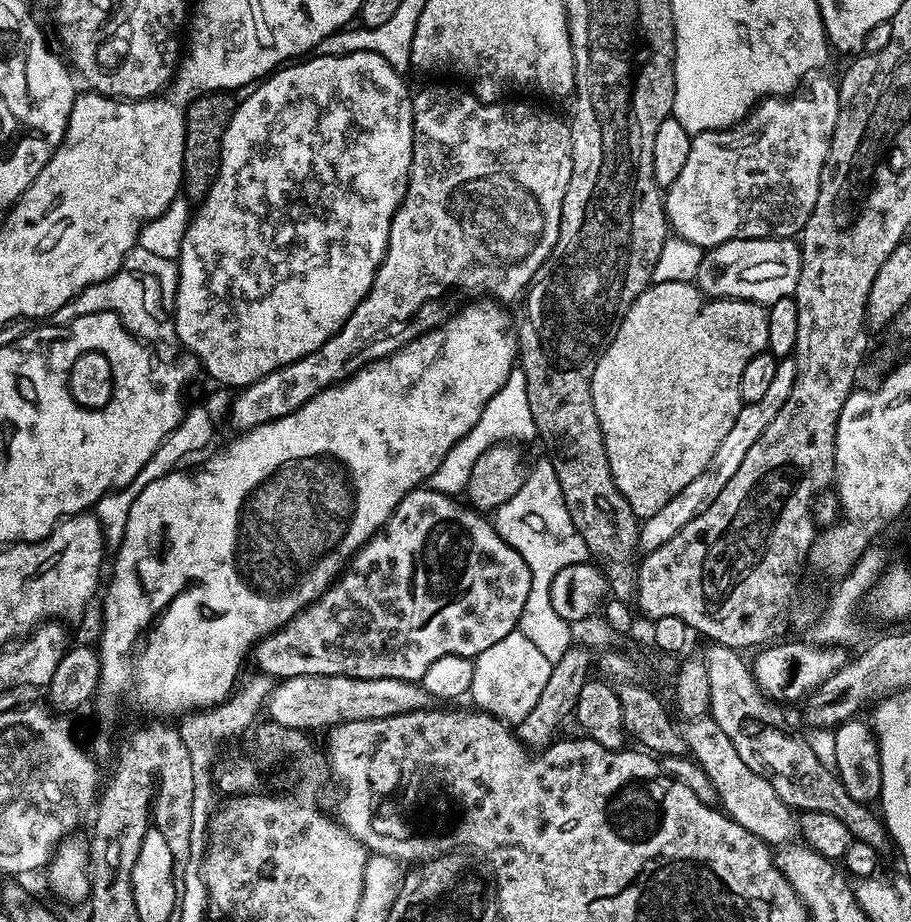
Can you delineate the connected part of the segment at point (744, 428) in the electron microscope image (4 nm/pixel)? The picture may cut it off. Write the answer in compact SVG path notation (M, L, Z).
M781 359L776 365L774 378L766 390L766 395L758 398L758 402L750 402L741 407L738 418L734 422L734 426L730 426L722 446L718 446L714 458L710 458L710 466L706 466L706 470L702 470L702 474L698 474L698 478L694 478L694 482L689 482L683 488L682 494L674 494L674 498L670 498L670 502L666 502L666 506L662 506L662 510L658 510L658 514L643 517L640 526L639 551L641 553L653 552L658 550L658 546L662 546L662 542L670 542L670 538L674 538L674 534L678 534L678 530L682 530L682 526L686 526L686 522L690 522L698 514L702 514L702 510L706 510L706 506L710 506L710 502L714 502L714 498L718 498L718 494L722 494L726 482L730 482L730 478L734 478L734 474L738 474L738 466L742 466L742 462L746 458L746 450L750 450L750 446L754 446L754 442L758 442L758 438L762 438L762 430L766 430L766 426L770 426L770 422L774 422L774 414L778 414L778 410L782 410L782 402L786 402L786 398L790 398L790 390L794 390L795 377L795 359Z

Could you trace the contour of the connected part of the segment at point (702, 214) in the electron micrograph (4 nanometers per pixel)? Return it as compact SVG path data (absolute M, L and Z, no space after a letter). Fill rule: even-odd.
M813 75L806 87L795 94L760 101L733 128L693 135L686 167L663 193L664 213L679 239L707 250L731 239L796 238L803 233L814 202L818 202L822 166L838 122L840 90L835 79L824 75Z

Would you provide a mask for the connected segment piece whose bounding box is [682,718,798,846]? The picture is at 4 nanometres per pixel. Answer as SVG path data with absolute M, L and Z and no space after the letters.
M705 718L697 724L685 725L682 731L691 757L714 783L719 805L730 819L769 846L784 846L797 839L797 813L788 808L778 794L774 794L774 786L770 786L762 774L754 774L754 770L742 762L738 750L734 750L730 738L726 738L716 722Z

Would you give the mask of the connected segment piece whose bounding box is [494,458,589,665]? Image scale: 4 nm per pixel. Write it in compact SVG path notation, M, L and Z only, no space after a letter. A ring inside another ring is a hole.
M543 459L536 465L531 465L521 489L495 510L494 525L499 536L511 548L518 550L518 554L522 554L522 562L530 566L532 585L530 594L526 594L526 606L522 606L518 631L534 642L543 657L554 665L574 644L574 628L558 618L554 611L554 606L550 603L550 582L554 582L554 574L558 574L558 570L583 564L589 559L589 555L586 542L582 542L574 522L570 522L570 510L566 510L562 486L558 486L552 461Z

